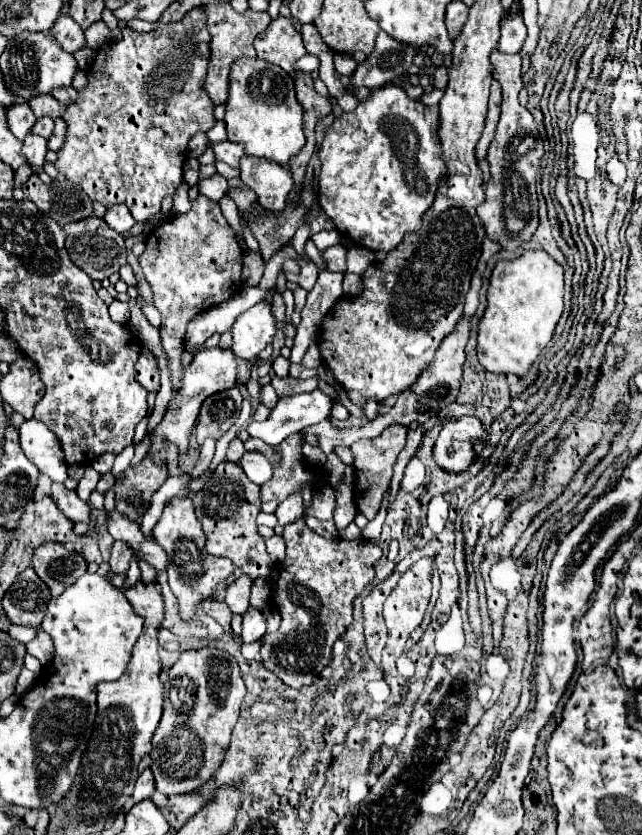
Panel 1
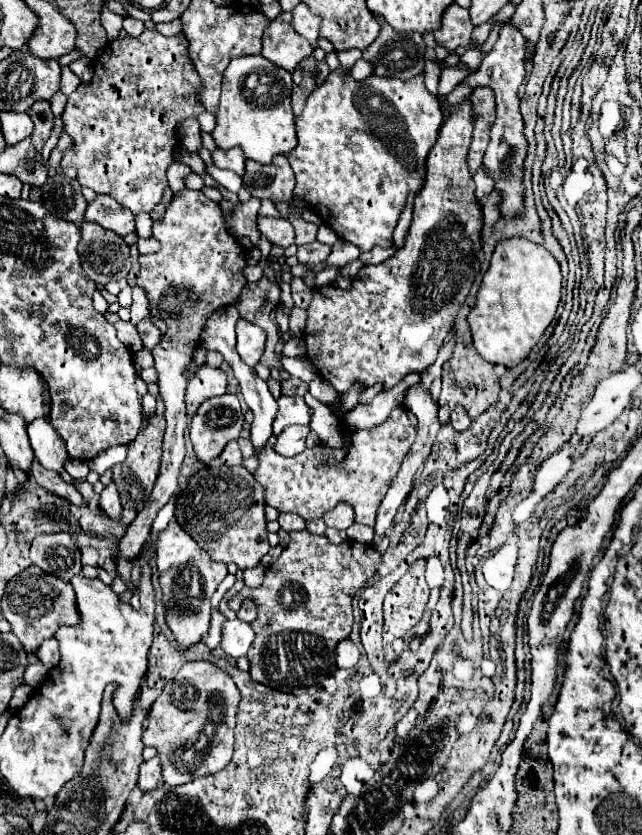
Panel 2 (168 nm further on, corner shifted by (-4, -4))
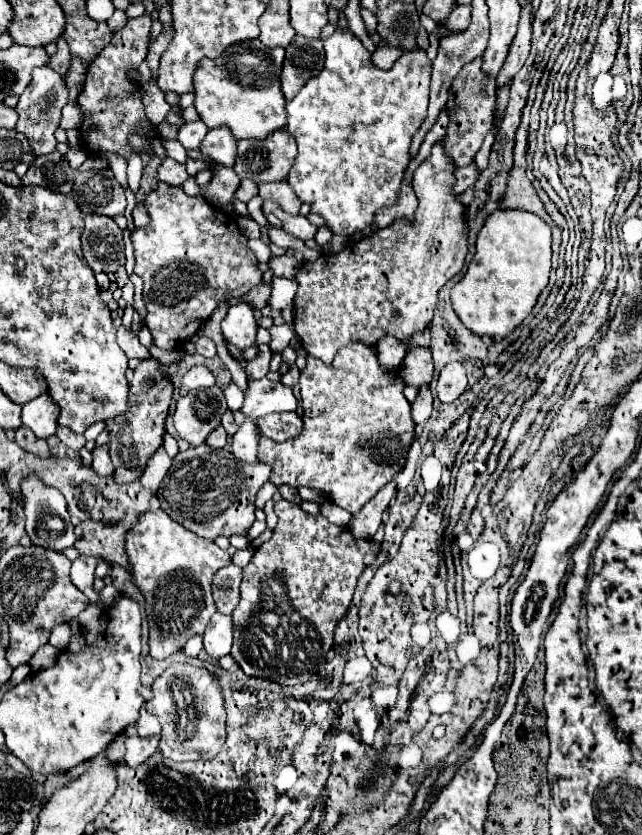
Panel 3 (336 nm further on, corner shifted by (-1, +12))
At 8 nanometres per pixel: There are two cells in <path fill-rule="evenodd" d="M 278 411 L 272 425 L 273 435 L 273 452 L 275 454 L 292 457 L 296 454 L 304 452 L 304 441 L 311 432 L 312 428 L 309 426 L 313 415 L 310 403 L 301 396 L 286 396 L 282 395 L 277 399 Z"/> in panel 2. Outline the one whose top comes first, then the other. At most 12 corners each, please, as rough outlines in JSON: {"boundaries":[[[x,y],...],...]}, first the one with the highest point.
{"boundaries":[[[282,395],[272,425],[273,438],[292,425],[309,425],[310,403]],[[292,425],[273,440],[273,452],[304,452],[309,425]]]}

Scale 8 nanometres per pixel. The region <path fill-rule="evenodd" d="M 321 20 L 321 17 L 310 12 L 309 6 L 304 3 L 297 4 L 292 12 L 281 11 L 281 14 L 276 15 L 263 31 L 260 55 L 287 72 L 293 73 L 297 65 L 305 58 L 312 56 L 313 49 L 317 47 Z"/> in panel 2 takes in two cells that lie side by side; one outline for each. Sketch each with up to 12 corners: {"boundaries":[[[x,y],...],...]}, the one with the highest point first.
{"boundaries":[[[307,4],[292,10],[291,24],[297,35],[317,47],[321,17]],[[292,12],[276,15],[263,31],[260,55],[289,73],[312,56],[297,35]]]}

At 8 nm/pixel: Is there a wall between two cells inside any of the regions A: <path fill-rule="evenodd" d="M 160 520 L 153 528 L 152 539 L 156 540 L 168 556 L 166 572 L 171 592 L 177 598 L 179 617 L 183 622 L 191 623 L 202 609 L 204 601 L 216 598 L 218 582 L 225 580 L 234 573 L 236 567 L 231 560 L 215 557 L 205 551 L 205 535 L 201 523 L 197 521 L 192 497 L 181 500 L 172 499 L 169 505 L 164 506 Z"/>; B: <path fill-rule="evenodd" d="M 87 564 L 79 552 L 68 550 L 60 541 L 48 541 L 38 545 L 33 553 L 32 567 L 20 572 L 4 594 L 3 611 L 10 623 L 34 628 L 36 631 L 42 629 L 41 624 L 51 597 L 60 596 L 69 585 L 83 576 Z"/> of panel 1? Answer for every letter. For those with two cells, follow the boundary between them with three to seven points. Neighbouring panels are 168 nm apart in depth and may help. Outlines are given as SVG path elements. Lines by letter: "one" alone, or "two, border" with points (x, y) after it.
A: one
B: two, border (32, 567), (36, 575), (50, 589), (52, 596)

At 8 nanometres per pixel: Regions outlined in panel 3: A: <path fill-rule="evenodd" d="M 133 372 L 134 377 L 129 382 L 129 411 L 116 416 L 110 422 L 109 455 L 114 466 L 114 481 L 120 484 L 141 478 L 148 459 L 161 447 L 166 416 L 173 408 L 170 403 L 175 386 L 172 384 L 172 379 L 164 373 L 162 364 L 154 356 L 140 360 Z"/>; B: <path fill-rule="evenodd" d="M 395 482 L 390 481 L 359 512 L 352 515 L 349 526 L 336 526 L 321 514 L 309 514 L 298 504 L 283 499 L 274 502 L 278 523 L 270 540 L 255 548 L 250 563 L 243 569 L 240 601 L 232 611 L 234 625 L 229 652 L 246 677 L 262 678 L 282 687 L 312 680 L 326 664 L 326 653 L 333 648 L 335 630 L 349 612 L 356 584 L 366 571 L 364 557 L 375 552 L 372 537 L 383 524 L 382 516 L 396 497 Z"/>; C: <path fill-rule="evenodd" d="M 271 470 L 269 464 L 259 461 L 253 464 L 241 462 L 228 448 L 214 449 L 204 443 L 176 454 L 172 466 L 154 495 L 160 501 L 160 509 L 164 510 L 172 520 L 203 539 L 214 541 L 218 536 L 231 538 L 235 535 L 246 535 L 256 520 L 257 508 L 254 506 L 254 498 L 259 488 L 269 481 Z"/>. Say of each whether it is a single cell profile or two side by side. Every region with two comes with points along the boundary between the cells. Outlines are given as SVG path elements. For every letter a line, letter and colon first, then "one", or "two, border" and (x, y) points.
A: one
B: two, border (349, 526), (349, 531), (355, 537), (371, 541)
C: one

